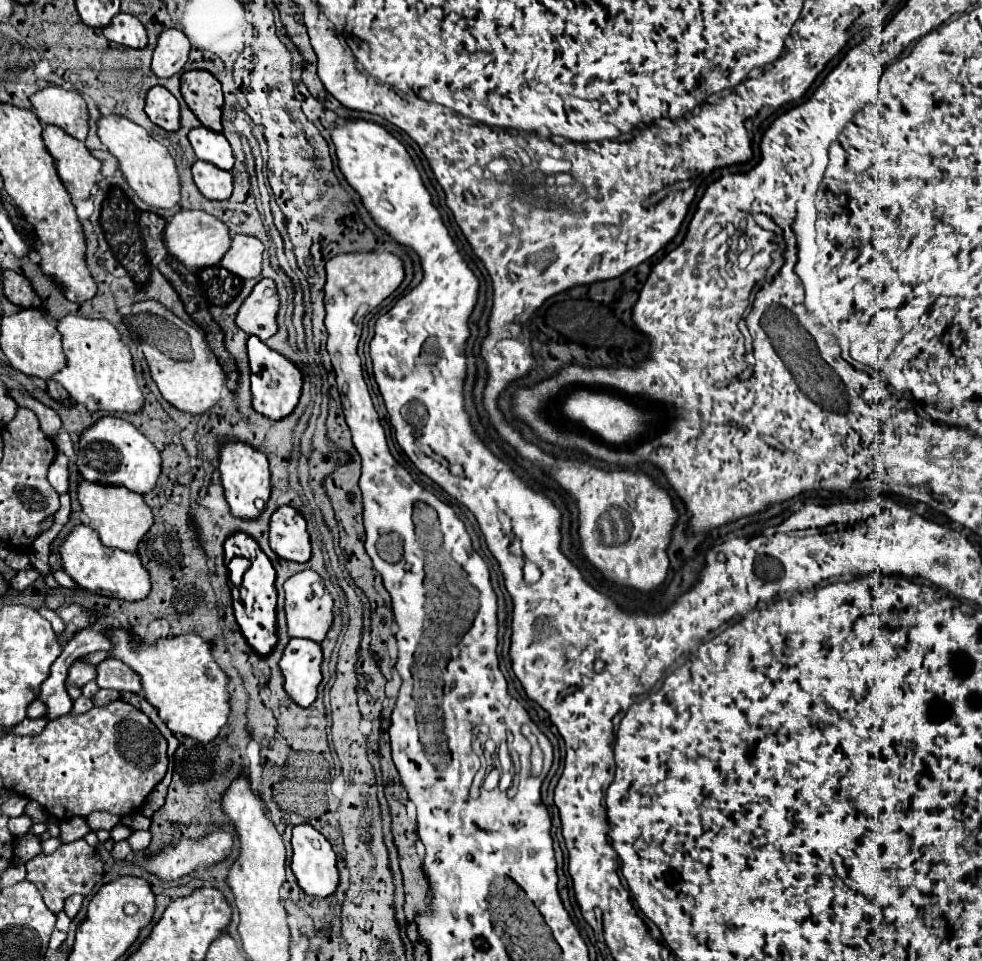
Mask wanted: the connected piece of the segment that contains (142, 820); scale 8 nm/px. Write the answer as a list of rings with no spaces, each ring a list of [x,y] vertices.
[[[140,813],[123,816],[120,824],[131,828],[132,830],[148,830],[151,825],[151,817],[145,817]]]

